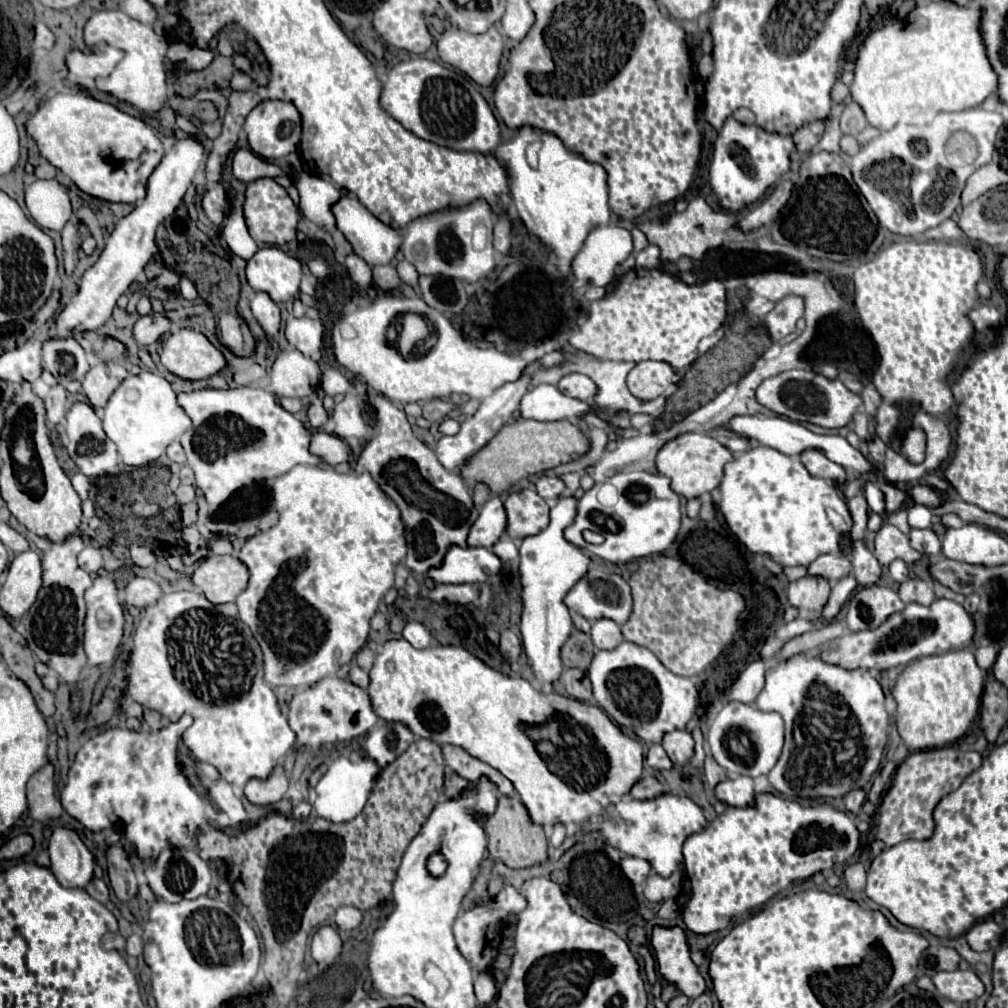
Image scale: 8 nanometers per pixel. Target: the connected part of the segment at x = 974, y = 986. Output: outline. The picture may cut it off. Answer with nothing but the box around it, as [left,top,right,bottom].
[933,970,985,1004]

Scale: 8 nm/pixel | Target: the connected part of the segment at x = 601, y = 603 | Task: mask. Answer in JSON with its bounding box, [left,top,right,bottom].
[565,570,633,626]

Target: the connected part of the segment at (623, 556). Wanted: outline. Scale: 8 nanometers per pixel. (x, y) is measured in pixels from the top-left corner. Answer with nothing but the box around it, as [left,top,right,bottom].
[565,472,681,562]

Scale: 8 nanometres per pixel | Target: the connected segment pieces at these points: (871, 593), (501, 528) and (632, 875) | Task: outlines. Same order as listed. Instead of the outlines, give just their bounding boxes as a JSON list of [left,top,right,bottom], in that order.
[[845,586,903,630],[469,496,507,548],[619,856,651,884]]

